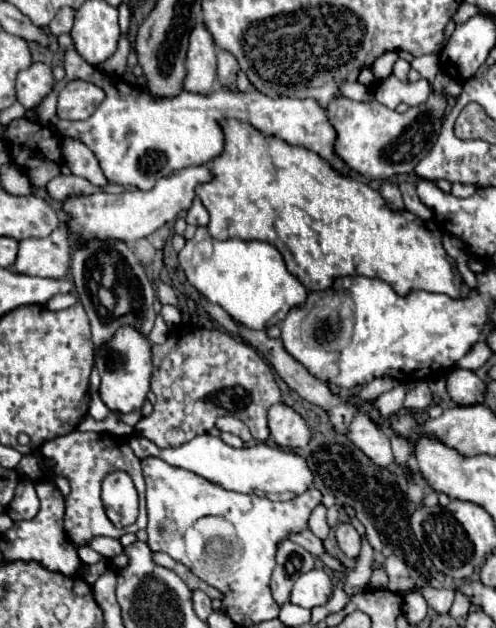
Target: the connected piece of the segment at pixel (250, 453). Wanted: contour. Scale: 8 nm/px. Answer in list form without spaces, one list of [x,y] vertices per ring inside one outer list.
[[[205,433],[179,447],[167,447],[167,449],[159,449],[155,443],[151,443],[149,439],[145,439],[141,435],[133,435],[129,439],[129,445],[139,459],[159,457],[165,463],[193,471],[193,473],[209,479],[211,483],[221,485],[223,489],[239,491],[239,493],[255,493],[255,495],[267,497],[271,501],[293,499],[293,497],[305,493],[313,485],[313,475],[311,475],[311,469],[307,467],[307,459],[303,459],[297,453],[283,451],[279,447],[269,447],[265,443],[245,445],[241,449],[235,449],[235,447],[229,447],[227,443],[223,443],[221,437],[213,437],[213,435]]]

